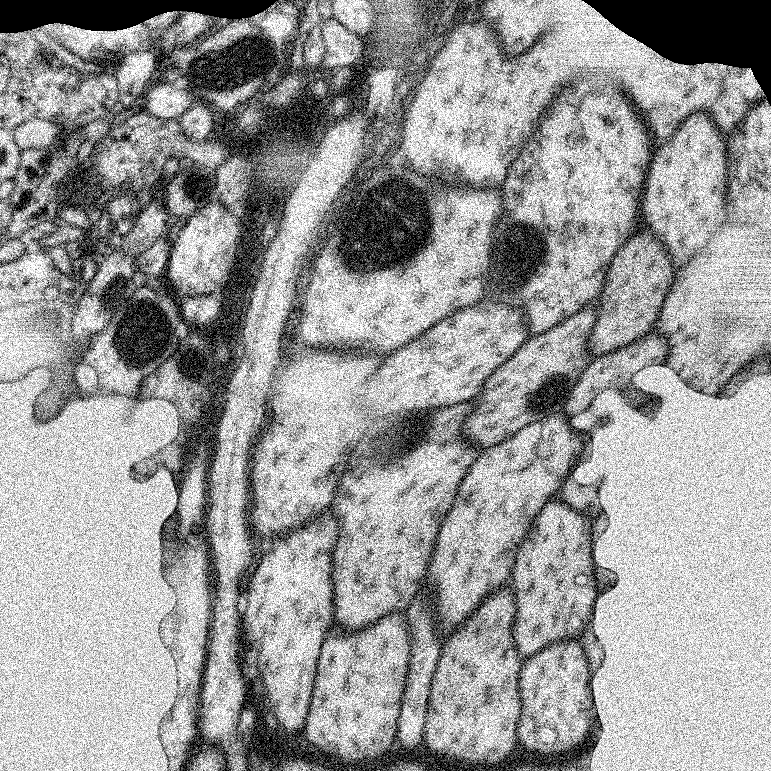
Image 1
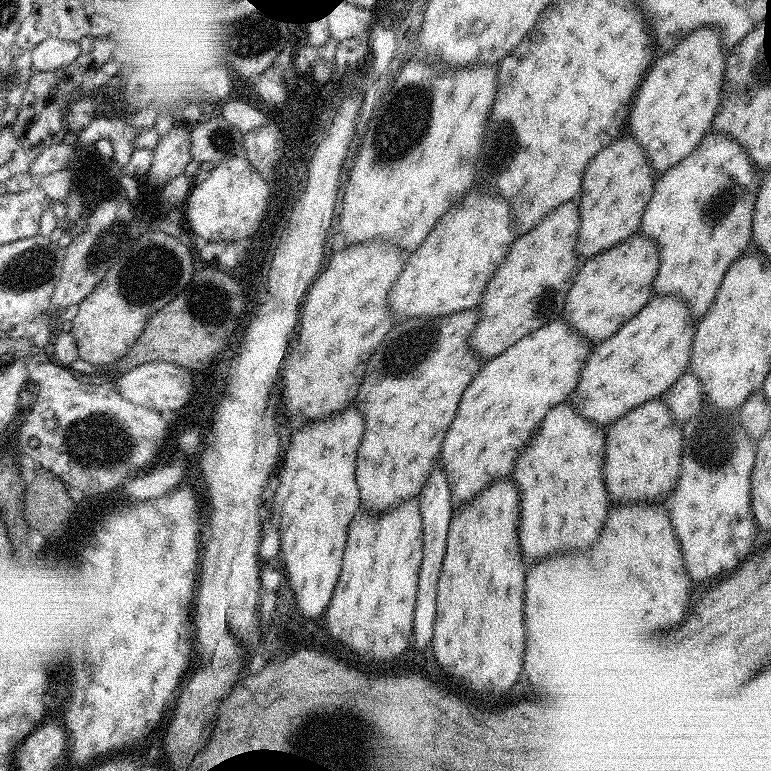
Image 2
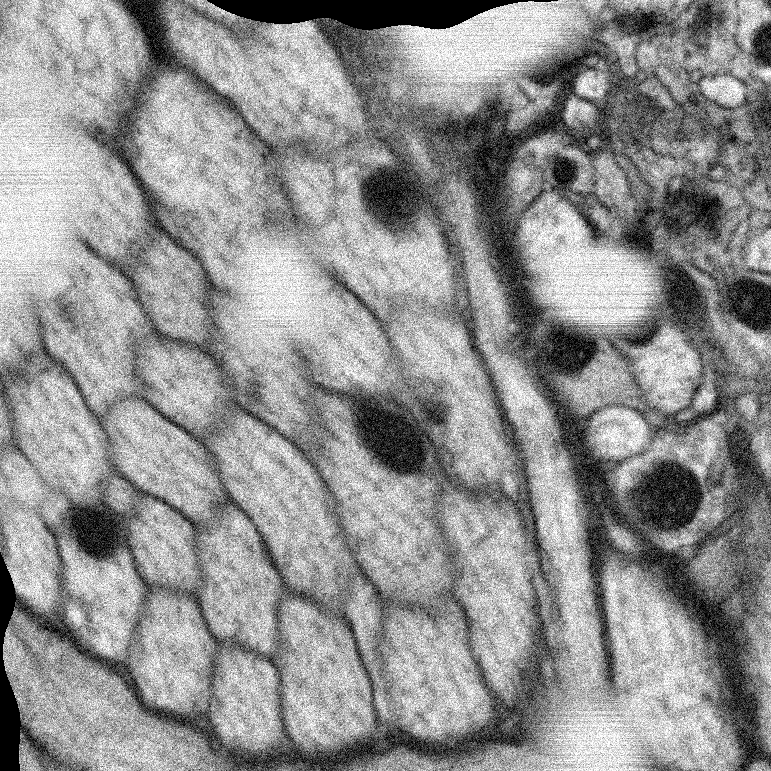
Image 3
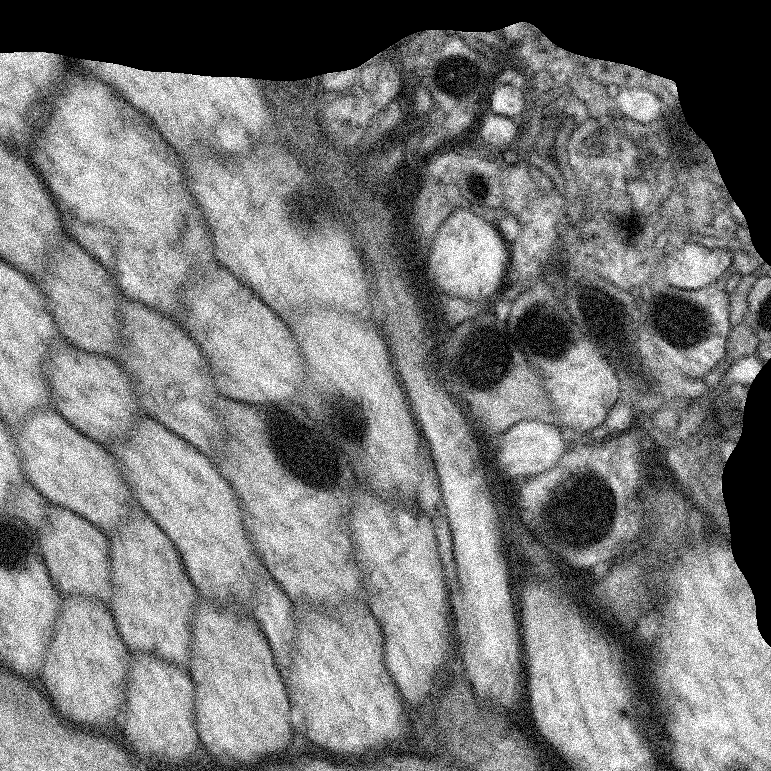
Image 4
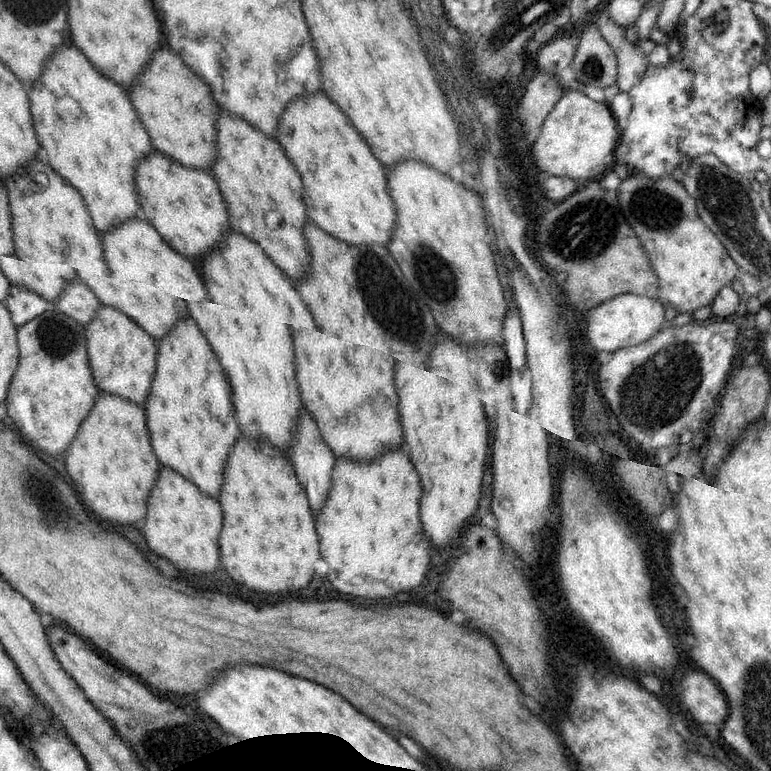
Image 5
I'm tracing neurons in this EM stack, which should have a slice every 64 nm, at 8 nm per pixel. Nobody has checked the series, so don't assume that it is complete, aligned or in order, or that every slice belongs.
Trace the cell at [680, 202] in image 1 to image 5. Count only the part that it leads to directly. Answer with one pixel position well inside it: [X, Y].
[108, 18]

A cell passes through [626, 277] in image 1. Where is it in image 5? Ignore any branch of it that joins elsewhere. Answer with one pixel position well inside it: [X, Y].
[170, 99]

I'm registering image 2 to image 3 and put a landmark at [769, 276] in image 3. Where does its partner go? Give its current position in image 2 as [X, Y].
[12, 245]

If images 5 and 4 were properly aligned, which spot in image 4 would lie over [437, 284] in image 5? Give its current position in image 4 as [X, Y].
[347, 426]

